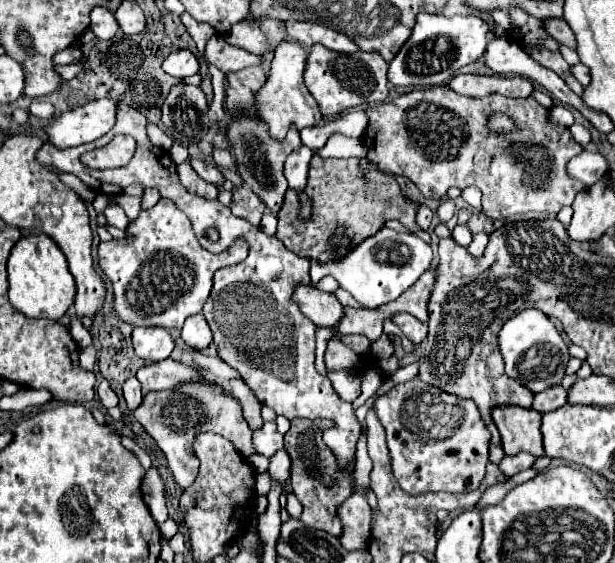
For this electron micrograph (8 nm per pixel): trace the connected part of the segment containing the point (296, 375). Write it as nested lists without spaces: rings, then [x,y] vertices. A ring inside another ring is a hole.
[[[119,102],[117,124],[103,138],[65,150],[57,150],[55,146],[43,144],[43,148],[37,152],[37,160],[43,166],[55,164],[61,172],[75,174],[97,194],[119,194],[119,190],[131,184],[157,188],[163,198],[171,198],[177,208],[189,216],[193,232],[199,238],[201,246],[211,252],[225,252],[235,240],[243,238],[249,244],[247,258],[237,266],[225,266],[215,272],[215,284],[203,308],[203,316],[213,330],[213,342],[217,346],[217,352],[231,368],[241,374],[257,400],[273,408],[277,414],[281,414],[283,408],[285,418],[331,418],[335,426],[325,430],[323,440],[335,452],[339,466],[347,466],[347,462],[355,458],[355,444],[361,434],[361,424],[355,416],[353,406],[341,400],[333,390],[329,378],[321,376],[315,370],[315,326],[299,312],[297,304],[291,300],[295,284],[309,284],[309,260],[289,252],[275,236],[267,236],[257,226],[251,226],[247,220],[233,216],[231,210],[219,200],[211,202],[189,194],[179,182],[175,162],[167,156],[165,150],[157,150],[149,142],[145,134],[145,124],[147,120],[139,110]],[[117,134],[131,134],[137,140],[135,156],[127,166],[109,170],[93,170],[83,166],[81,156],[85,152],[107,146]],[[211,228],[219,232],[219,240],[209,240],[205,236],[205,232]]]

